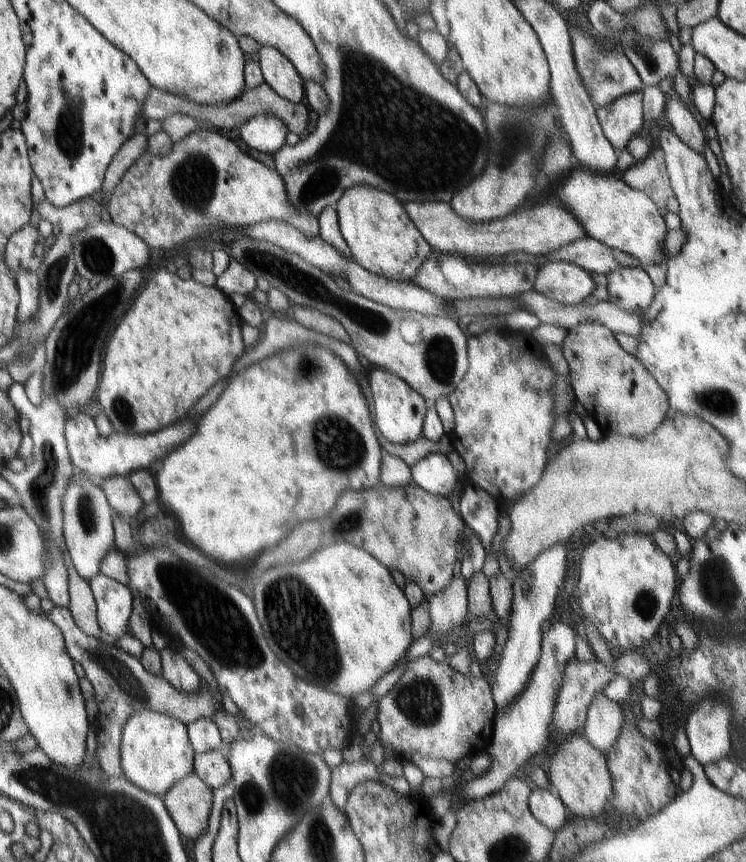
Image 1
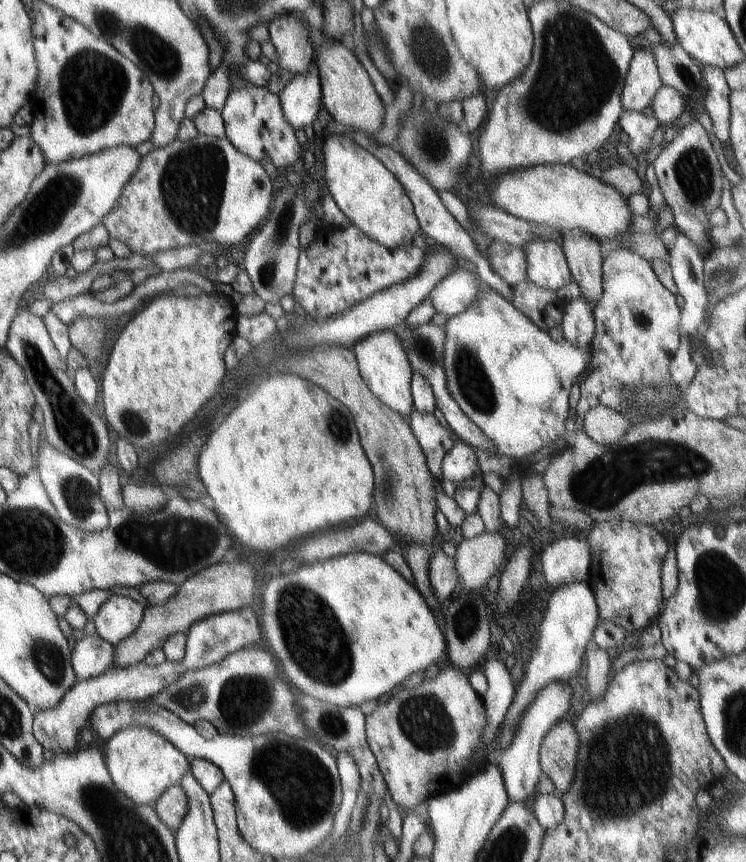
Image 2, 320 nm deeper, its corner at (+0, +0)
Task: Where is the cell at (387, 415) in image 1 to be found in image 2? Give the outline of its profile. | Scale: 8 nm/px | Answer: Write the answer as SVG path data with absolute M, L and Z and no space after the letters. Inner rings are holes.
M391 330L370 333L354 343L352 347L361 377L374 396L377 396L386 406L408 421L410 413L414 410L411 395L413 370L398 335Z

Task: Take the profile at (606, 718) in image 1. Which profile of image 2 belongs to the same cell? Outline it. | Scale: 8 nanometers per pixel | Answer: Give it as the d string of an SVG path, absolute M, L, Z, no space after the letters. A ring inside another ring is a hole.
M600 647L585 648L583 654L586 662L586 680L588 683L587 699L600 698L607 689L609 678L613 673L610 658Z

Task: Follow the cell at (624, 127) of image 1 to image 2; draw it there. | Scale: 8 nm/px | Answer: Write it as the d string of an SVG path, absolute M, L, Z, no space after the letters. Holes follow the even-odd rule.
M636 49L623 85L623 108L642 112L646 106L651 105L663 85L654 53L650 49Z

